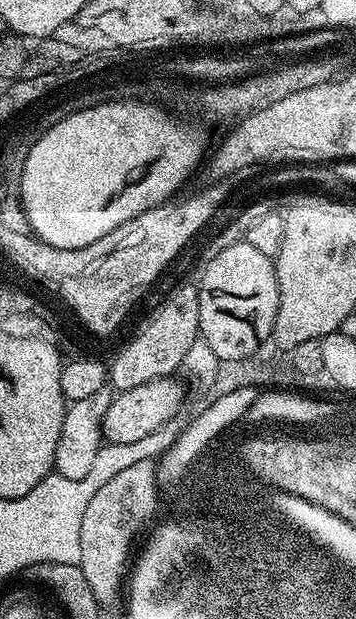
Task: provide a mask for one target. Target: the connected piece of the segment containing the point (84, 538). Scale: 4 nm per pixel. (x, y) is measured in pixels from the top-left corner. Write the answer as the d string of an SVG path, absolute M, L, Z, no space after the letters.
M148 459L123 469L111 477L103 488L91 497L83 513L80 529L80 561L82 573L89 583L92 598L103 603L111 602L117 595L121 583L126 580L133 551L131 547L147 523L156 518L158 466L156 460Z

